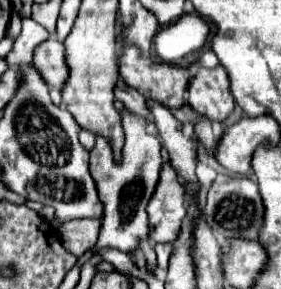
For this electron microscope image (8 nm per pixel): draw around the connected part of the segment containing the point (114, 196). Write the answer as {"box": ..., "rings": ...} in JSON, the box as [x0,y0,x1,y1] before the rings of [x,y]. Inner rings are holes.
{"box":[90,113,162,253],"rings":[[[122,113],[122,125],[126,133],[124,143],[124,159],[120,165],[112,159],[112,149],[104,139],[96,139],[96,147],[90,153],[90,175],[96,183],[98,195],[104,203],[104,217],[102,229],[96,247],[114,247],[124,253],[136,251],[138,241],[148,237],[148,215],[146,205],[154,193],[162,171],[162,155],[160,155],[160,141],[148,133],[150,121],[136,117],[132,113]]]}

